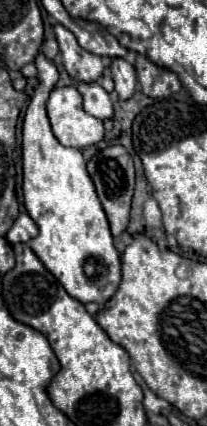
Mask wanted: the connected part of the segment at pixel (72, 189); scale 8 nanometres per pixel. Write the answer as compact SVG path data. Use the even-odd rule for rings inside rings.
M43 53L37 55L35 67L39 83L23 117L21 147L23 197L27 197L25 209L37 223L39 235L27 241L27 245L39 255L43 265L59 279L73 299L103 305L111 299L121 281L119 253L113 245L109 221L95 193L95 185L87 173L83 153L73 147L63 147L51 131L45 103L59 81L59 71Z

